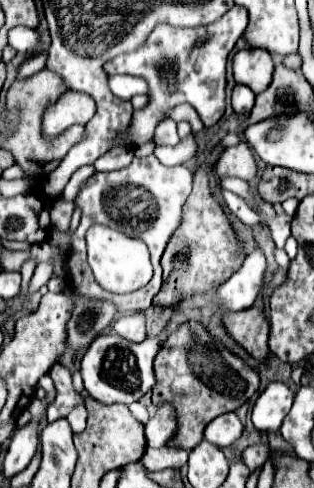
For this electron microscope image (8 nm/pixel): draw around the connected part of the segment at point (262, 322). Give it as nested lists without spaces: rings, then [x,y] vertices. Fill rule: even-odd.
[[[249,307],[247,311],[227,313],[223,315],[223,327],[257,361],[265,361],[271,355],[267,347],[269,321],[263,309]]]

